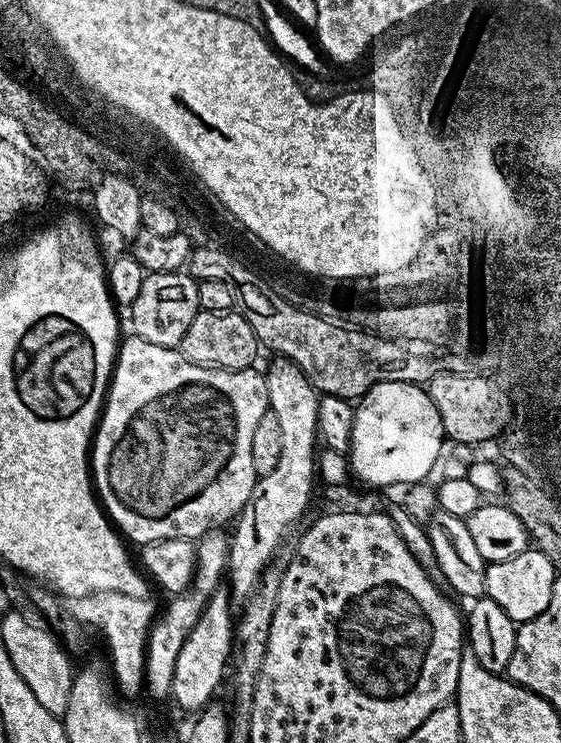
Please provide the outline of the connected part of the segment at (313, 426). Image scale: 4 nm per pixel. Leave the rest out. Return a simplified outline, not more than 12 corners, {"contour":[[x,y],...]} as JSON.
{"contour":[[294,361],[264,372],[282,454],[230,532],[249,596],[312,500],[321,393]]}

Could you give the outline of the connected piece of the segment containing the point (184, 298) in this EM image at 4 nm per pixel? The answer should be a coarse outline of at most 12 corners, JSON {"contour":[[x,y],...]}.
{"contour":[[187,271],[148,272],[131,331],[179,348],[200,311]]}

